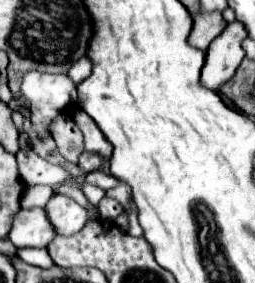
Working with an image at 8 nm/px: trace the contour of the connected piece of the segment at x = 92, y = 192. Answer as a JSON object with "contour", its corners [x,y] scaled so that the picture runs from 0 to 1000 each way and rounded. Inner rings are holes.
{"contour":[[[329,650],[322,657],[322,678],[329,678],[329,693],[337,693],[337,707],[345,707],[345,721],[361,735],[376,735],[384,714],[408,700],[408,671],[384,664],[384,657],[361,657],[361,650]]]}

